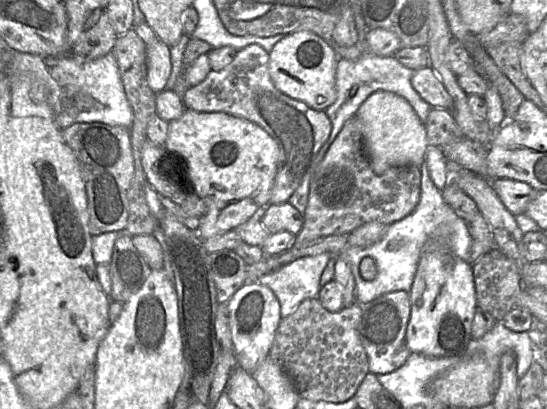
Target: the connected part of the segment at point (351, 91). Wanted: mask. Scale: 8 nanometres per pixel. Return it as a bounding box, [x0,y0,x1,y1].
[288,53,432,215]

